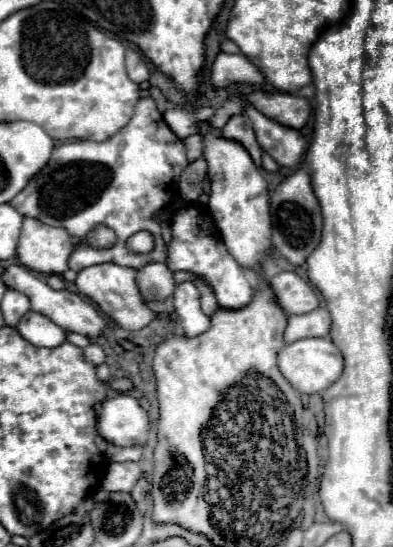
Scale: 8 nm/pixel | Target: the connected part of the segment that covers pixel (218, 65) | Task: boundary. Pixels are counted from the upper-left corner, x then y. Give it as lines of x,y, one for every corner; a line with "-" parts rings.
219,53
211,67
211,83
215,87
229,87
233,83
265,85
265,75
245,55

